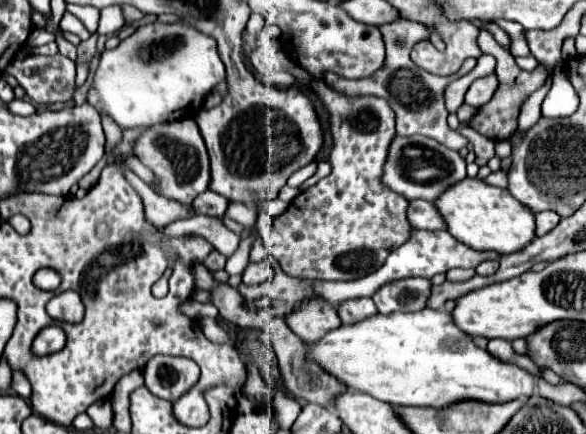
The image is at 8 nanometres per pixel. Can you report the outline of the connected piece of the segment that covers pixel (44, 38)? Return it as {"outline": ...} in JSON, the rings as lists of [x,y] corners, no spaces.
{"outline":[[[41,27],[41,29],[35,29],[33,33],[31,33],[31,37],[29,37],[29,45],[45,45],[45,43],[49,43],[49,41],[55,41],[55,35],[53,33],[49,33],[45,27]]]}

